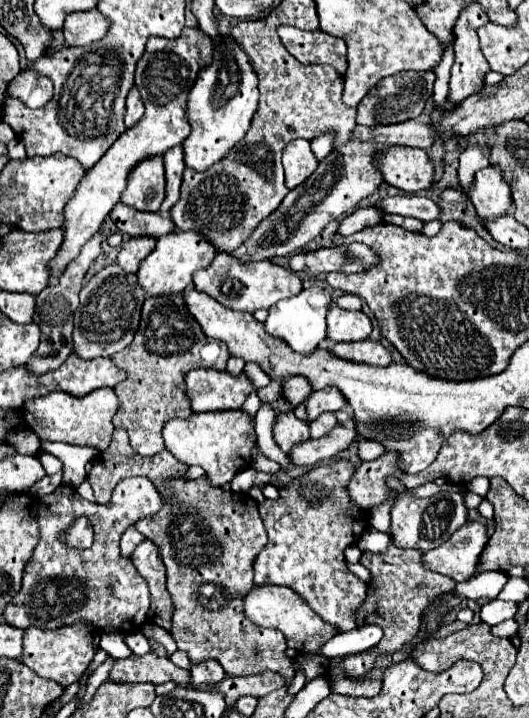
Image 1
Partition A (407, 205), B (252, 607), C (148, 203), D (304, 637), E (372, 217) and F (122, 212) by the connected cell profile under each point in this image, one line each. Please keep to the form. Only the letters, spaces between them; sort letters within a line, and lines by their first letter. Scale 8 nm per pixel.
A
B D
C
E
F

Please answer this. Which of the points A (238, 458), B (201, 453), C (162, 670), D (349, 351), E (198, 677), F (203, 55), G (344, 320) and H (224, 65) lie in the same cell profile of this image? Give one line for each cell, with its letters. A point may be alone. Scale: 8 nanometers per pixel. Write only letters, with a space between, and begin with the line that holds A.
A B
C
D
E
F
G
H

